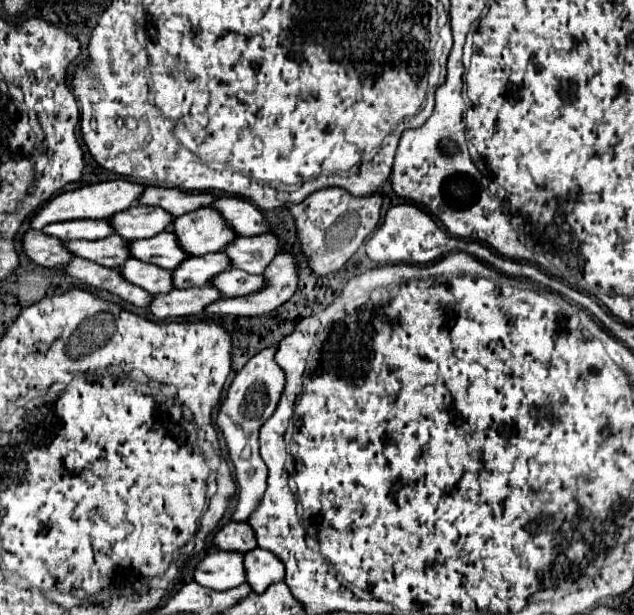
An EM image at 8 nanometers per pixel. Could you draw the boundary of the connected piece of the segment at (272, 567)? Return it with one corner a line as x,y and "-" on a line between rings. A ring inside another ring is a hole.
261,547
245,553
245,571
247,583
255,593
263,593
271,583
283,581
285,565
277,561
277,557

